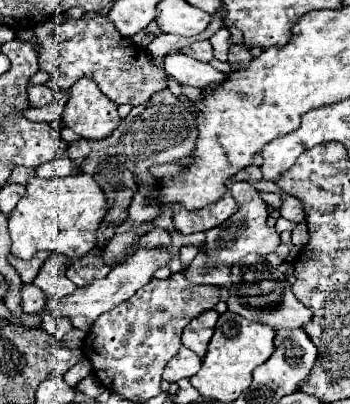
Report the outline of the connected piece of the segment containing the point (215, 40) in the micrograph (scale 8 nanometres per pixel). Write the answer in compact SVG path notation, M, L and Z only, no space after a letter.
M220 28L212 38L210 38L210 44L214 48L214 56L220 60L220 62L226 62L226 56L228 56L228 50L232 46L232 38L230 38L230 32L226 28Z

